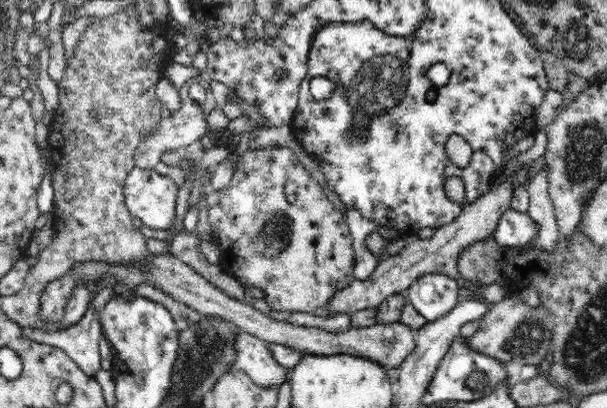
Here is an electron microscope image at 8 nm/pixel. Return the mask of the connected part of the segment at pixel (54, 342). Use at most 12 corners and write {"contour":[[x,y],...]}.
{"contour":[[90,304],[69,328],[22,335],[63,349],[87,376],[100,368],[100,316]]}

